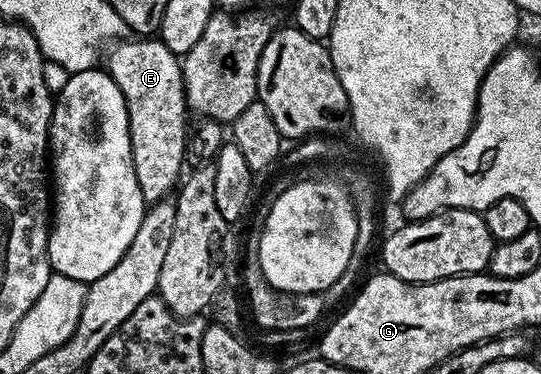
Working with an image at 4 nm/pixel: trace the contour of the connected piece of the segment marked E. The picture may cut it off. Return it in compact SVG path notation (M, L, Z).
M129 37L114 42L108 51L107 70L123 93L129 114L135 181L139 181L146 204L152 205L178 186L181 167L186 166L187 104L181 59L157 37Z

